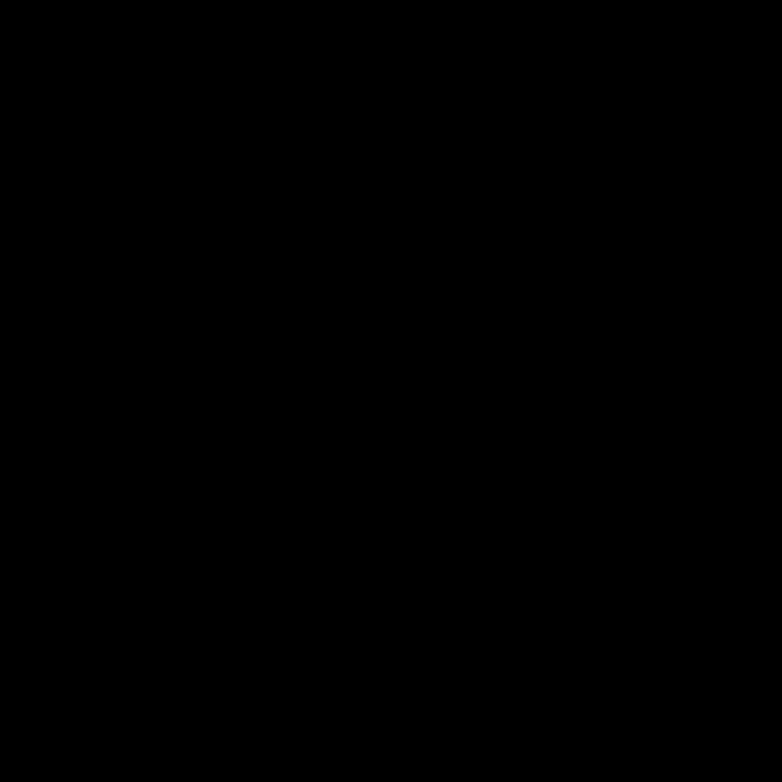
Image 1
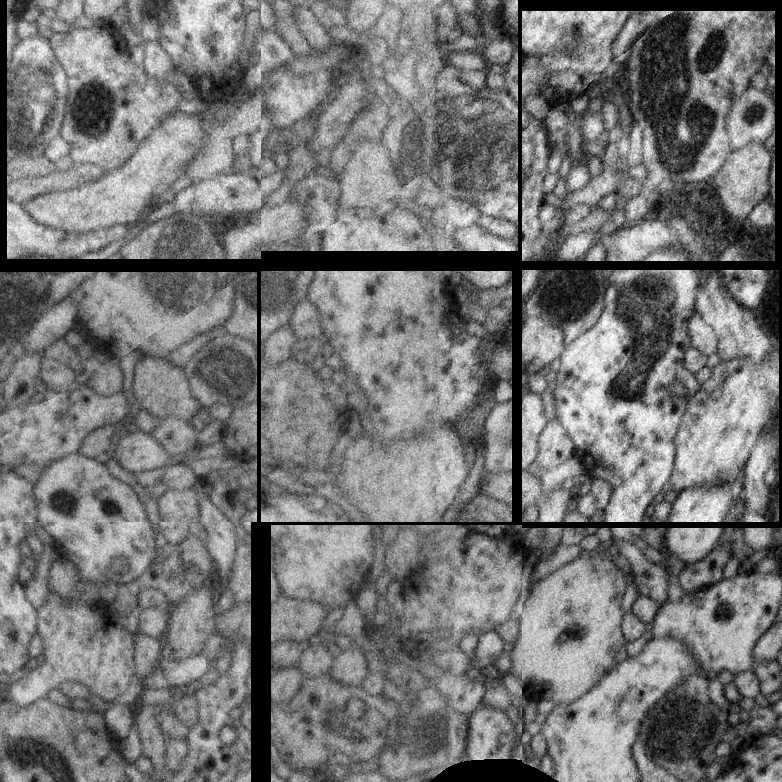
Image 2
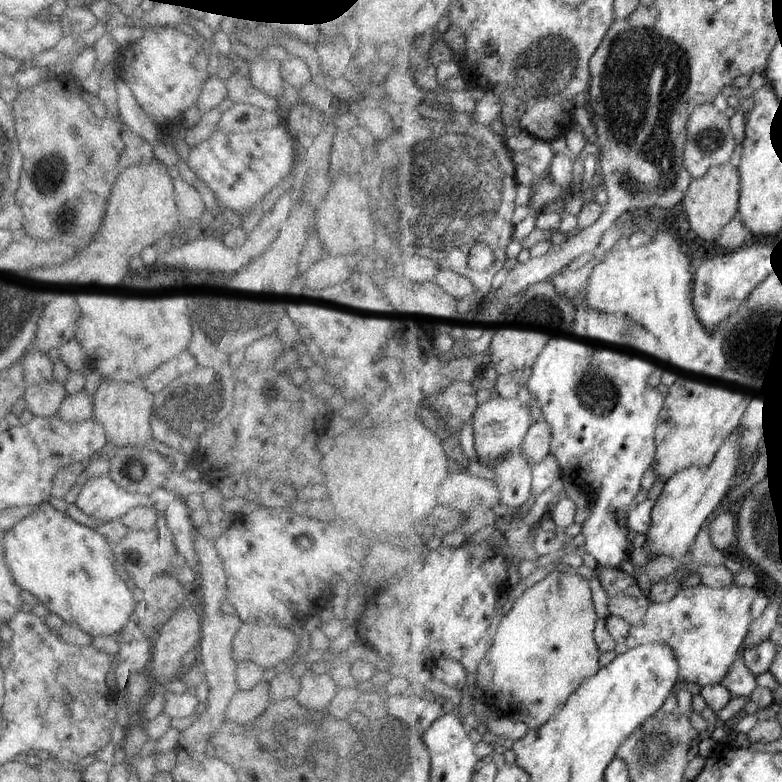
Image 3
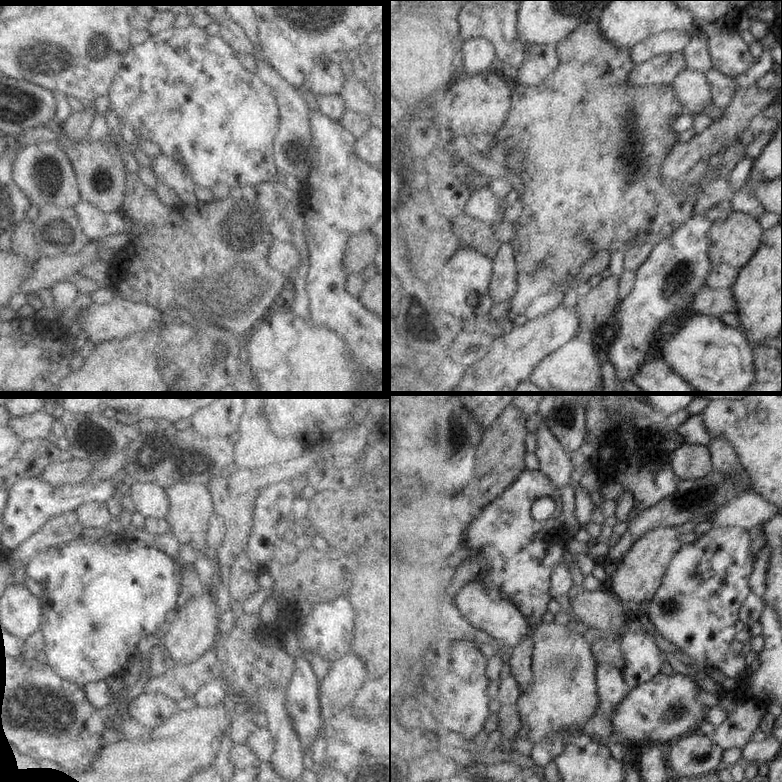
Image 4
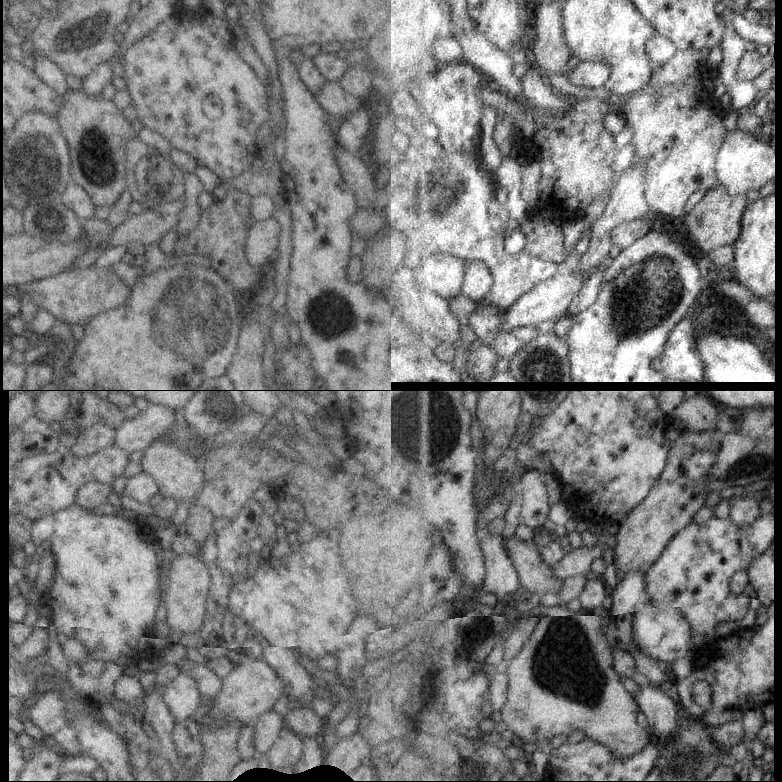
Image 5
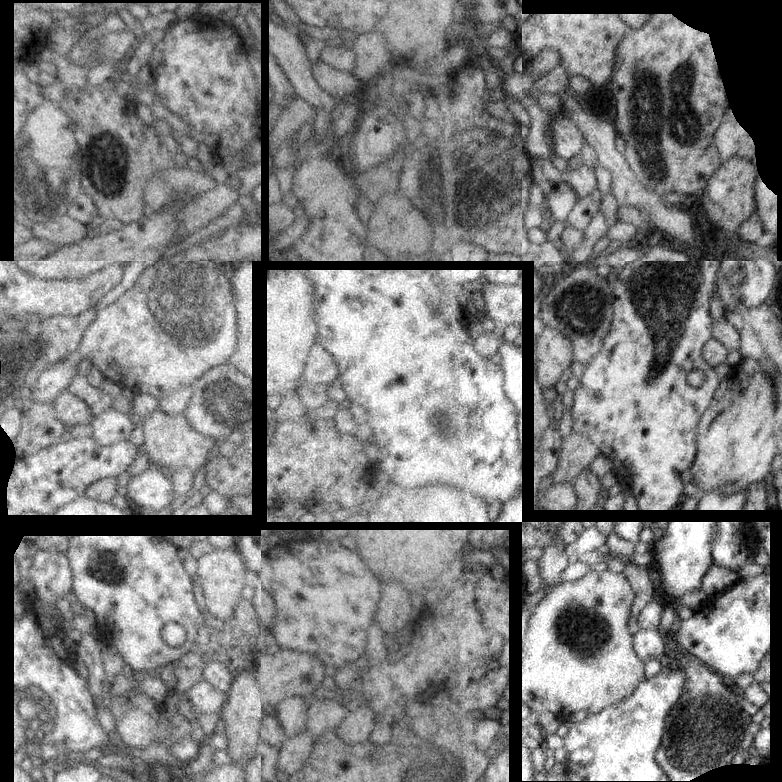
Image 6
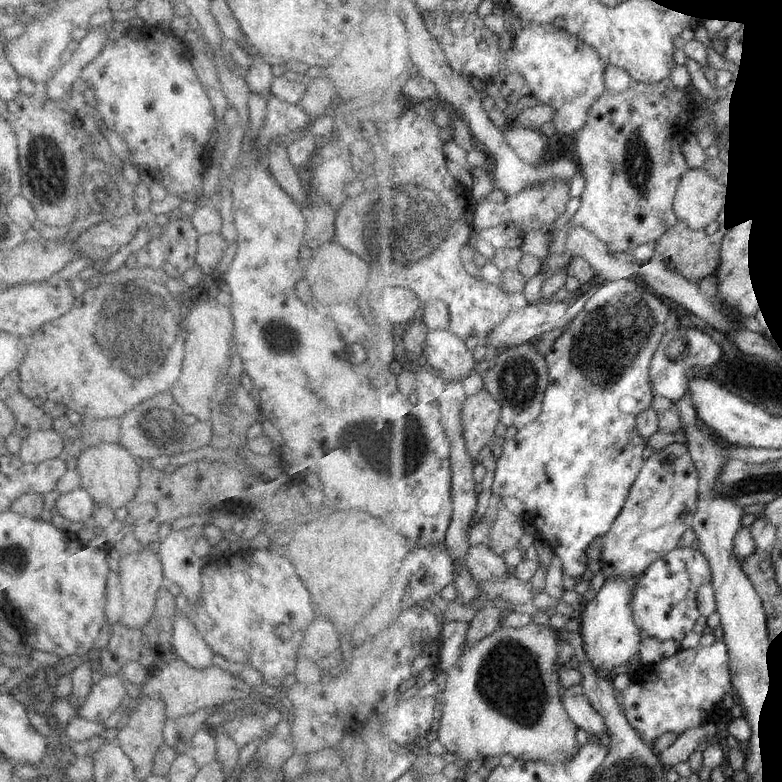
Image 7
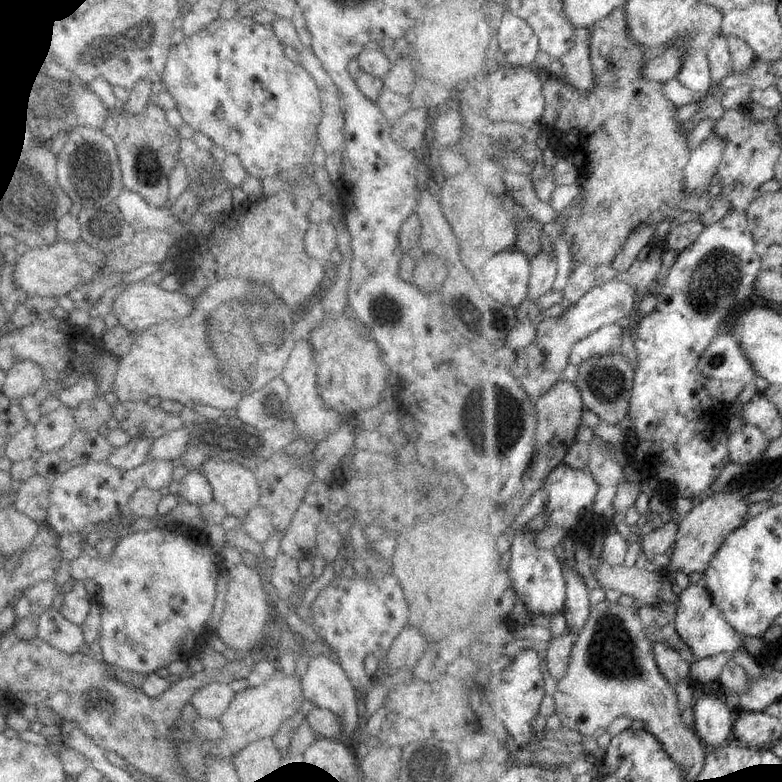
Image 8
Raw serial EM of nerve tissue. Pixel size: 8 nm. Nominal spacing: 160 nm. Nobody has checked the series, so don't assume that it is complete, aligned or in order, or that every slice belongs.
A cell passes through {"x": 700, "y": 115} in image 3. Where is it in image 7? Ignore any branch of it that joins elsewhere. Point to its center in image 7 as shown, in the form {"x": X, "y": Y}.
{"x": 701, "y": 197}

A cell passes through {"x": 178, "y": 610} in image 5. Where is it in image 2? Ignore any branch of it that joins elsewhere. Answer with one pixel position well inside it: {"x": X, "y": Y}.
{"x": 179, "y": 508}

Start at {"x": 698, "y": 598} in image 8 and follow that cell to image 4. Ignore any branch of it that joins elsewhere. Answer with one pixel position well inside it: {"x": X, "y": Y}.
{"x": 643, "y": 661}

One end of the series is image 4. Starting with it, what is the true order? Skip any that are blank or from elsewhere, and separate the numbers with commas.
4, 8, 5, 7, 6, 2, 3

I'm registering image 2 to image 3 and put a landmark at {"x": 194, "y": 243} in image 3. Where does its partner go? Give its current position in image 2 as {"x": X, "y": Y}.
{"x": 234, "y": 173}

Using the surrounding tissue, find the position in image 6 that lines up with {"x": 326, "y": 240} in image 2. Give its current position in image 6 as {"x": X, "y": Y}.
{"x": 333, "y": 299}

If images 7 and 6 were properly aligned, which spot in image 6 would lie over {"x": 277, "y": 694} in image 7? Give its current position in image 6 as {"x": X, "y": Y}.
{"x": 350, "y": 683}

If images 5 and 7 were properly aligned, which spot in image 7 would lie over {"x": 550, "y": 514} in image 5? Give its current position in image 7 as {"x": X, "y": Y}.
{"x": 520, "y": 537}

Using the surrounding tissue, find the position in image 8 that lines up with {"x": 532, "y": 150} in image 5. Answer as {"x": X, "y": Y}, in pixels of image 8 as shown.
{"x": 589, "y": 148}

